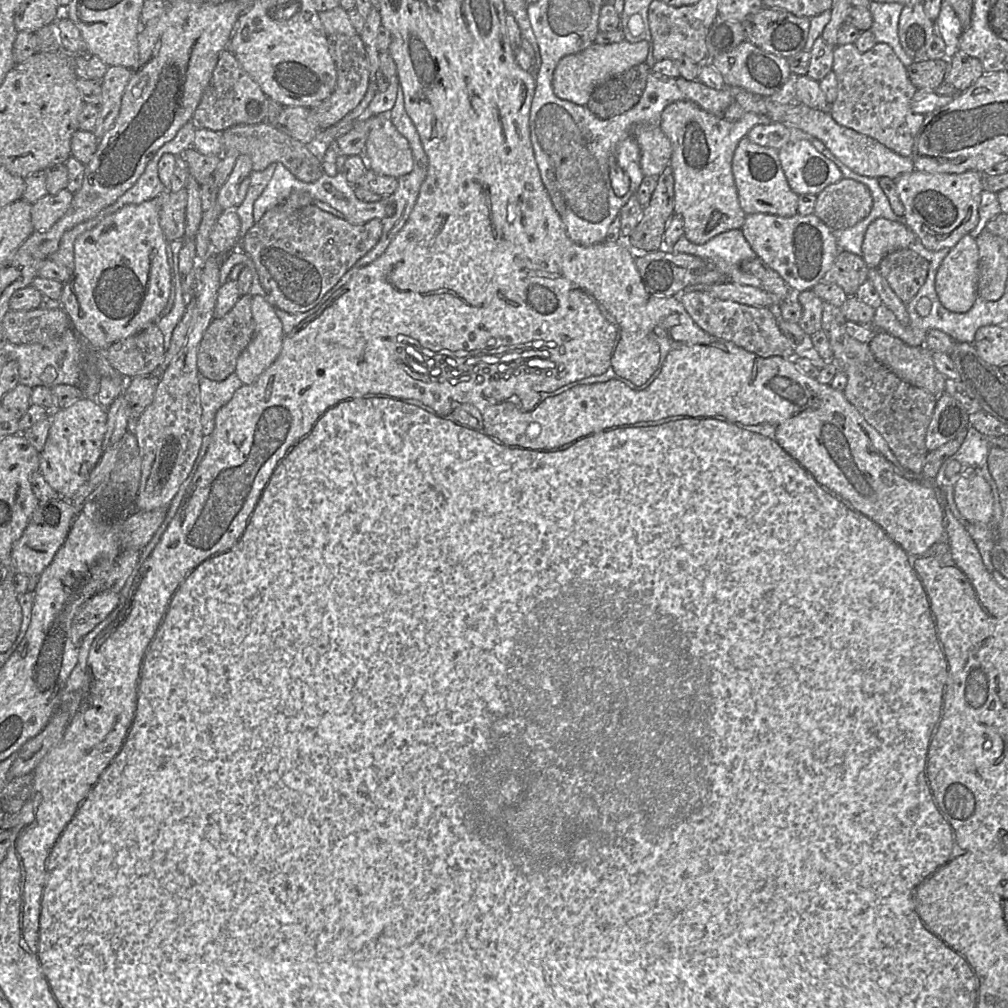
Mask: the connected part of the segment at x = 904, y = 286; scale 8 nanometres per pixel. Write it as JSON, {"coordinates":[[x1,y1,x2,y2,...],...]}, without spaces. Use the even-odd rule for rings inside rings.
{"coordinates":[[910,248,887,254,877,270,895,294,907,304,926,281,929,263]]}

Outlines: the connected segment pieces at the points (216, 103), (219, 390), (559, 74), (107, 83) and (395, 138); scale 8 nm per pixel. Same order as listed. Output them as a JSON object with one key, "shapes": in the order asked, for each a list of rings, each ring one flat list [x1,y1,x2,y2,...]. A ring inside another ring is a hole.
{"shapes":[[[226,49,221,51,209,84,191,117,194,127,222,132,235,125,262,123,265,121,266,114,267,96,230,51]],[[235,373,223,381,213,381,200,376,201,424,204,435,212,434,216,413,230,401,235,391,242,385,243,383]],[[622,40,606,45,593,43,581,52,560,59,553,74,553,92,560,99,580,106,587,106,596,86,637,64,646,62,648,50,647,41,630,43,627,40]],[[108,66,100,81,99,118,94,130,97,139,100,139,113,126,119,114,122,96,130,77,130,69,122,66]],[[388,114,371,117,374,119,373,127,362,154,367,168,396,179,410,173,413,155,407,139,398,132]]]}

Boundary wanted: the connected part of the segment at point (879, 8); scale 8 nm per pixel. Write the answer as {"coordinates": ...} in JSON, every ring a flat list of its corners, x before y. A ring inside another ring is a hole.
{"coordinates":[[870,1,869,11,873,23,871,32,877,43,888,44,905,67,914,62,902,48,898,37,898,23,903,6,897,2,875,2]]}

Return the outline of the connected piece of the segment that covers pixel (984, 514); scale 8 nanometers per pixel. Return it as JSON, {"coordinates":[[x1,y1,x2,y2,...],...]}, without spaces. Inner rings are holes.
{"coordinates":[[970,473,958,479,954,501,962,519,976,525,990,525,993,519,993,494,988,482]]}

